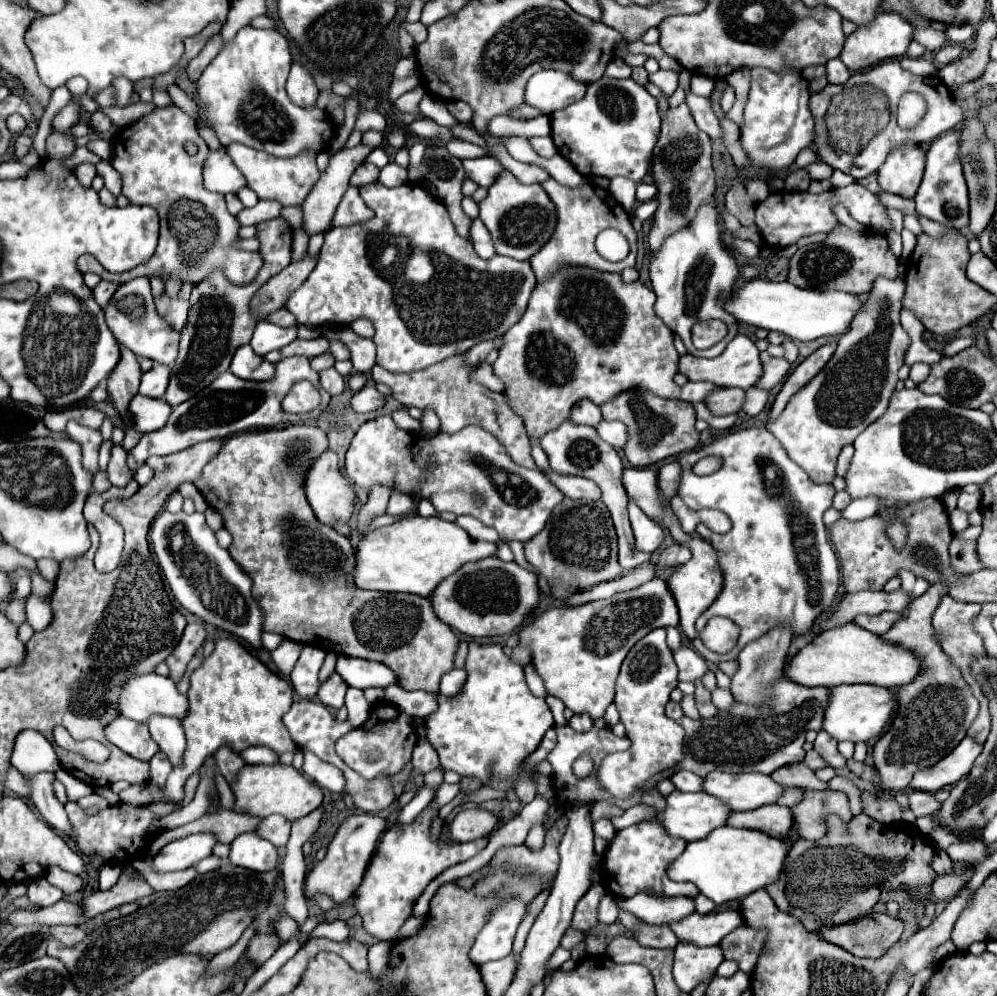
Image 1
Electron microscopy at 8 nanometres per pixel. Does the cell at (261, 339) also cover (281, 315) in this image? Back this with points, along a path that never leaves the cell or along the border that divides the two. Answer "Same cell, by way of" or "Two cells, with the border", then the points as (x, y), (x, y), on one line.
Two cells, with the border (264, 319), (267, 322), (276, 324), (277, 326), (297, 326)

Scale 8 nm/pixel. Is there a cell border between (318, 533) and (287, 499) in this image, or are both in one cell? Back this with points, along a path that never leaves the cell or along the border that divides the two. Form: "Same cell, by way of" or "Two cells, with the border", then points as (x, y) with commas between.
Same cell, by way of (304, 514)

